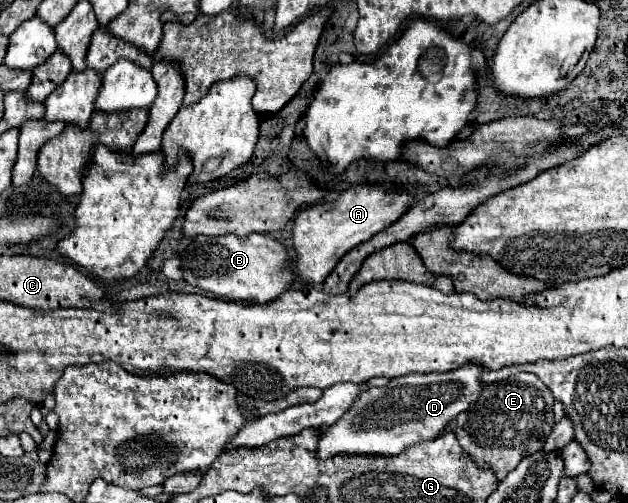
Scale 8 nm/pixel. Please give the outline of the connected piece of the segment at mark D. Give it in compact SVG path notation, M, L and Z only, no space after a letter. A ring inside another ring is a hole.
M472 363L446 373L410 373L390 379L386 387L374 387L362 393L344 417L322 429L318 455L322 459L340 453L398 455L410 445L436 439L470 403L474 403L474 399L478 399L484 387L480 381L484 371L486 367Z

